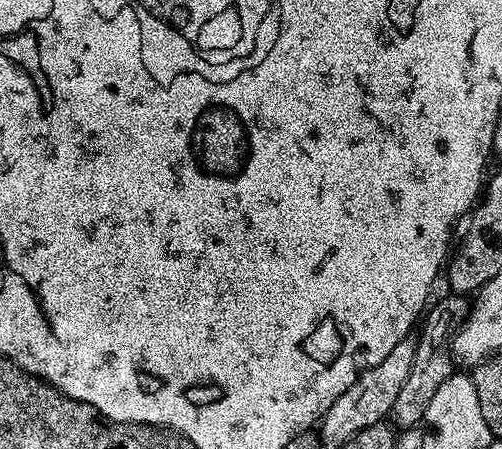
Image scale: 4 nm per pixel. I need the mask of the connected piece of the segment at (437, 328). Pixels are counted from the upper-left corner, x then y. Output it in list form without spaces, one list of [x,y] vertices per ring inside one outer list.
[[[464,295],[447,296],[442,298],[436,306],[433,304],[423,318],[412,370],[410,375],[406,375],[406,383],[402,383],[402,391],[398,391],[398,399],[394,399],[394,407],[390,414],[391,424],[397,430],[415,430],[424,420],[426,407],[430,407],[430,399],[434,399],[434,391],[438,391],[438,387],[442,387],[442,383],[446,383],[446,379],[450,379],[453,375],[454,354],[450,348],[452,335],[457,328],[458,319],[467,317],[470,301]]]

